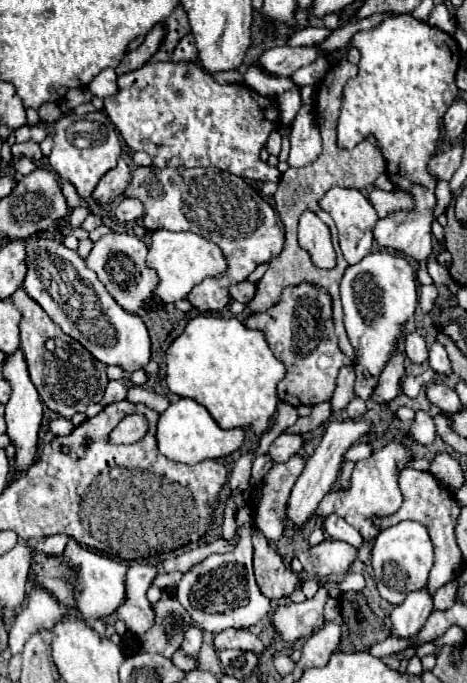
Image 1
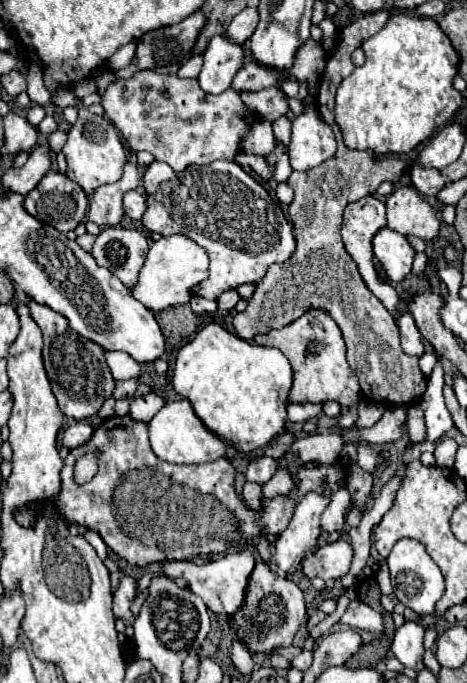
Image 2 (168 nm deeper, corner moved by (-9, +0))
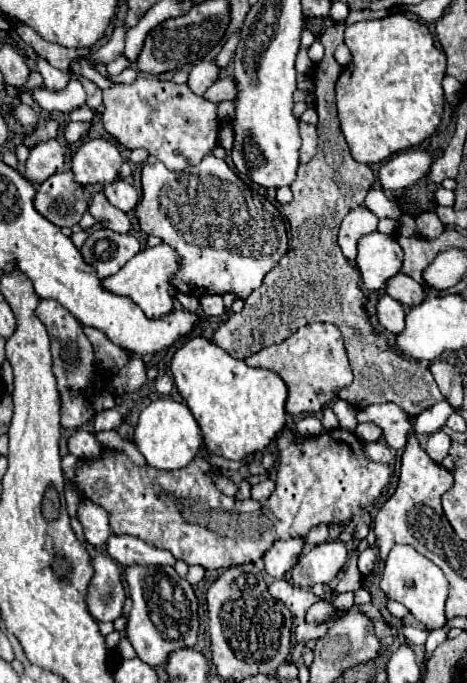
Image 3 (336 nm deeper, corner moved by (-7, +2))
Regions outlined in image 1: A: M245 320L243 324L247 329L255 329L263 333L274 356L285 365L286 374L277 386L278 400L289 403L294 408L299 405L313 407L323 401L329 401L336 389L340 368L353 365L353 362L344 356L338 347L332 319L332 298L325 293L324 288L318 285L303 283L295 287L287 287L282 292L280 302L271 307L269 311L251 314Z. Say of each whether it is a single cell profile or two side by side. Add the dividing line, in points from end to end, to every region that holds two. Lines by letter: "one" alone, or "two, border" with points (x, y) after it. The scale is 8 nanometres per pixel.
A: one

